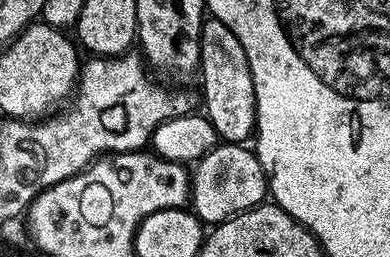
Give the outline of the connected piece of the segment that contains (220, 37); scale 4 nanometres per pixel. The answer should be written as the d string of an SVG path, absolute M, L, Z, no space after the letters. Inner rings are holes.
M204 20L199 40L198 76L203 77L203 105L205 116L213 123L220 139L227 143L247 143L255 131L255 84L251 78L245 47L225 23ZM207 108L207 109L206 109Z

